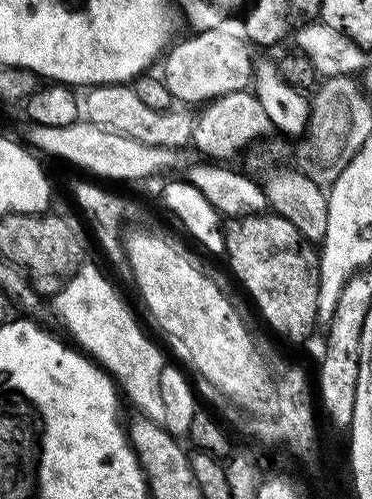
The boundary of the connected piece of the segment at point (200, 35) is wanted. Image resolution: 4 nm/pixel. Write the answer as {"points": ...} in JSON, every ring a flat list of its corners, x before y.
{"points":[[225,29,198,30,190,33,190,38,183,39,181,43,178,41,170,45,163,58,163,79,170,96,178,103,206,104,224,94,250,89,255,78,255,58,249,55,250,43,240,33,232,34]]}

